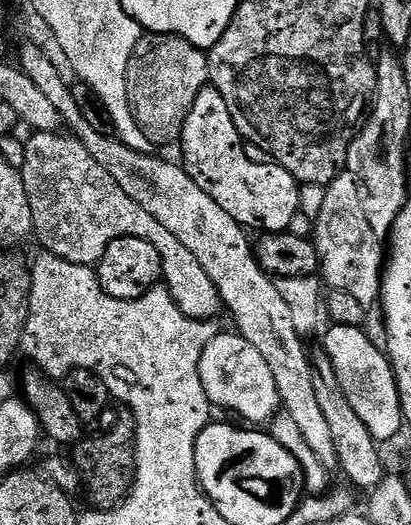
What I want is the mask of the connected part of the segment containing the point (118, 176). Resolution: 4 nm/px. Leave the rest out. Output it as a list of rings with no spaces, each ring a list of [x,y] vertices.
[[[29,42],[22,44],[18,61],[20,71],[30,78],[30,82],[34,82],[34,86],[38,86],[38,91],[54,105],[54,110],[58,110],[71,135],[84,143],[98,163],[106,166],[122,190],[126,190],[126,194],[130,194],[130,198],[134,198],[146,214],[154,214],[154,218],[158,218],[158,222],[162,222],[162,226],[166,226],[166,230],[170,230],[170,234],[174,234],[174,238],[178,238],[178,242],[182,242],[182,246],[198,258],[202,270],[210,274],[210,282],[214,282],[226,312],[228,308],[229,314],[236,319],[235,331],[244,336],[246,342],[262,354],[262,358],[266,358],[266,366],[270,366],[270,374],[274,374],[274,382],[280,391],[283,411],[294,418],[306,445],[317,455],[321,466],[327,470],[335,469],[334,437],[314,395],[309,349],[304,349],[305,341],[294,326],[292,308],[286,298],[282,298],[276,280],[260,268],[253,241],[248,241],[249,233],[230,214],[226,214],[218,202],[214,202],[210,193],[197,186],[194,178],[190,178],[179,163],[159,160],[156,154],[144,156],[127,148],[119,139],[94,130],[83,118],[71,87],[62,82],[57,67],[38,46]]]

